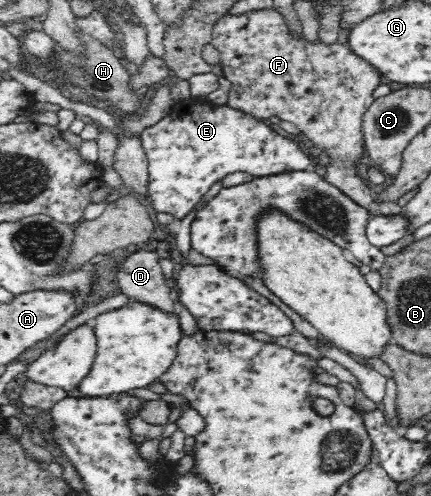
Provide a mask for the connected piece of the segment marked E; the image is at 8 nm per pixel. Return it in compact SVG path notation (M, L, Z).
M191 96L180 100L169 115L144 129L138 138L149 165L151 206L157 213L167 212L178 220L182 220L194 208L213 184L221 182L227 175L241 171L256 178L283 173L283 170L310 167L310 159L302 152L300 146L271 129L267 121L228 104L214 104L206 96Z

